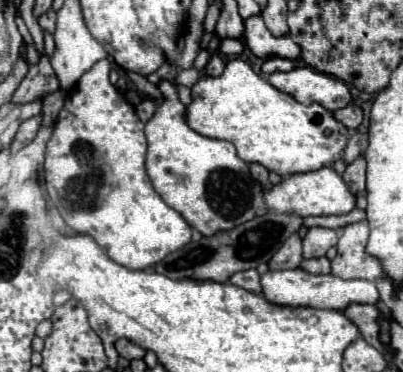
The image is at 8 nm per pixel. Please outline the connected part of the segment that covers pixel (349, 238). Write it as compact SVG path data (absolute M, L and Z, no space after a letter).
M367 221L343 227L337 243L337 257L331 261L333 275L339 275L341 279L367 279L367 281L375 281L385 275L379 259L365 251L367 237L369 237Z

